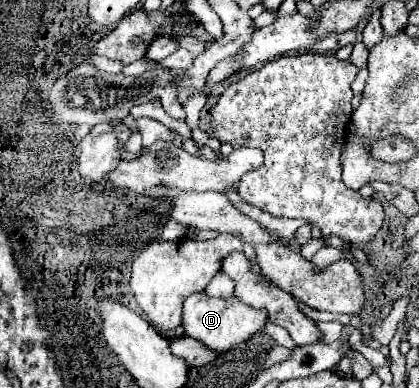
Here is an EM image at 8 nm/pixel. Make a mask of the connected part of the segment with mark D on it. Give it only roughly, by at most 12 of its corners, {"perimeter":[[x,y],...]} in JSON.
{"perimeter":[[193,293],[185,335],[217,353],[247,341],[267,315],[237,297]]}

